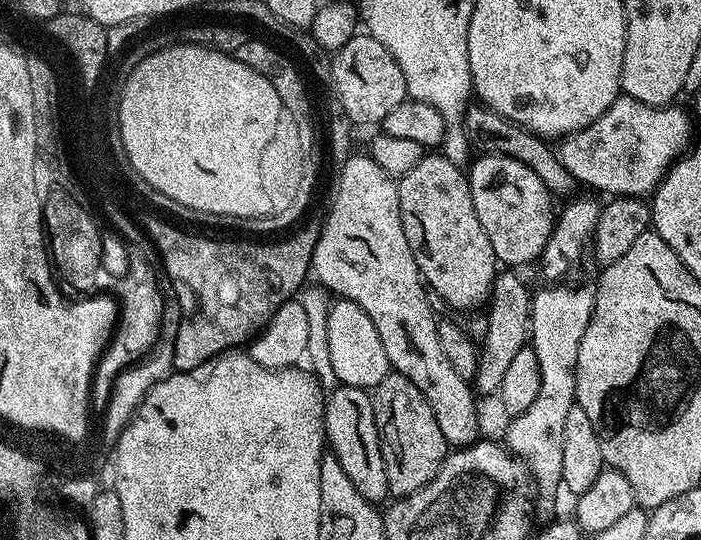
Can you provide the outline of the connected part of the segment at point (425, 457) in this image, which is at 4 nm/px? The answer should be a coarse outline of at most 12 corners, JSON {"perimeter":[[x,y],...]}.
{"perimeter":[[395,370],[370,395],[388,491],[436,477],[450,446],[430,402]]}

